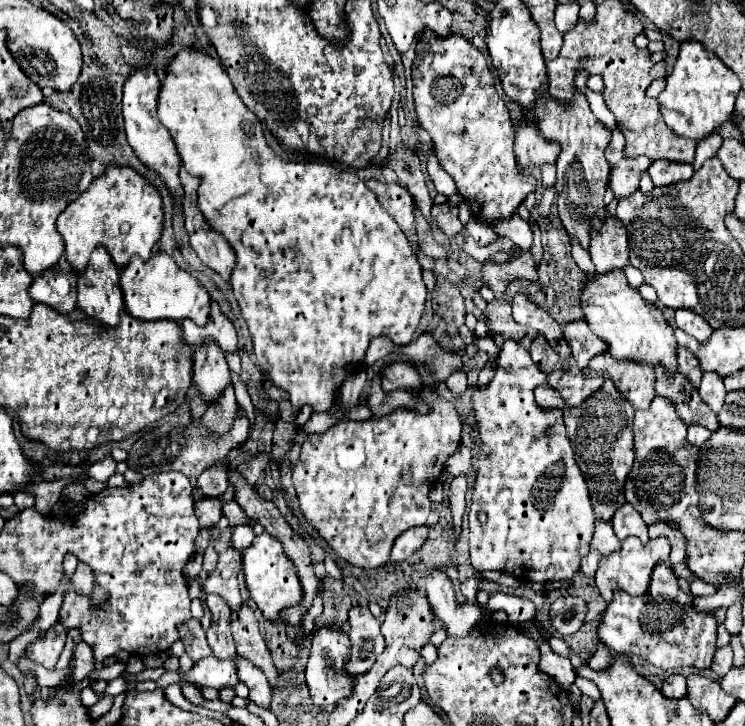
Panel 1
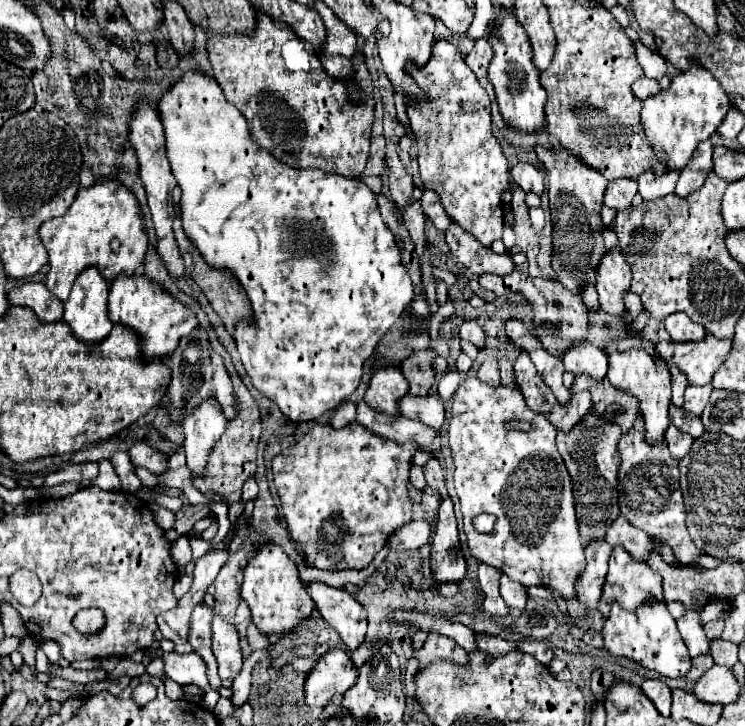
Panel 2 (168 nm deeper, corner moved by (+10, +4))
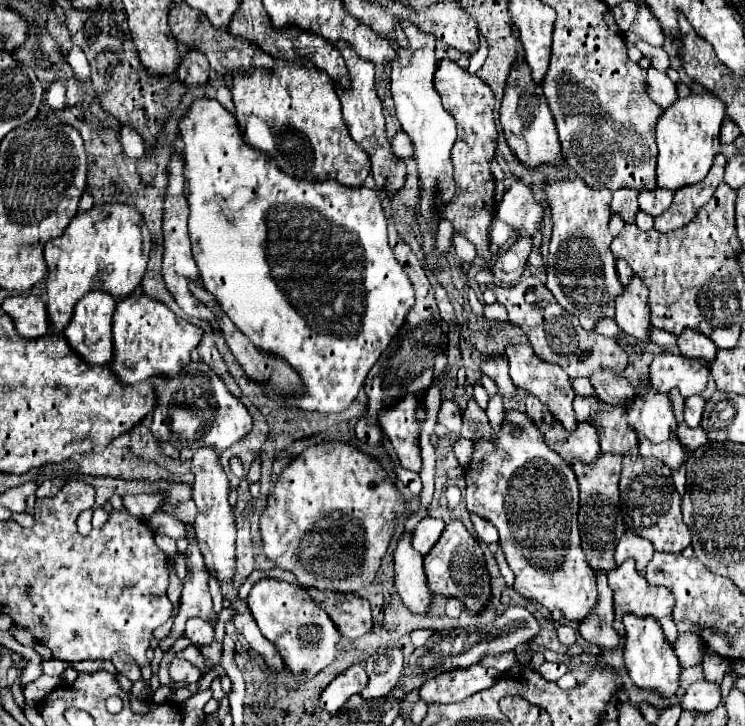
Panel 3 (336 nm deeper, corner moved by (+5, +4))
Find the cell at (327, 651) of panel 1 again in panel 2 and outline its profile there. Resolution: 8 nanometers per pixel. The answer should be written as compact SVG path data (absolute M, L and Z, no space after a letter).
M330 650L316 662L314 670L306 678L306 704L324 708L354 686L356 680L358 670L348 654L334 654Z

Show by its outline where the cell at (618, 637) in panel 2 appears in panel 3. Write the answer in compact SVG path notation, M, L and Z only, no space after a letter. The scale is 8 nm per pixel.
M631 614L623 616L623 624L625 624L623 658L631 680L639 688L649 688L661 692L663 696L673 696L681 682L681 662L673 650L673 644L667 642L661 624L653 616L637 618Z

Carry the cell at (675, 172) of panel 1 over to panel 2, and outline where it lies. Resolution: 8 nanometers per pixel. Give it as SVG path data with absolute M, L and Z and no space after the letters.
M644 172L638 180L638 194L644 202L664 198L674 192L680 172L664 172L662 176L654 176L652 172Z

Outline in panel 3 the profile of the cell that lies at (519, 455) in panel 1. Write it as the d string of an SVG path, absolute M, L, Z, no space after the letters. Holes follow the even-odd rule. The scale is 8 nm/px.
M507 410L505 420L497 428L491 428L489 438L483 438L483 430L481 430L483 426L481 426L481 422L469 422L469 428L475 434L475 438L473 438L473 456L471 456L471 460L469 460L467 468L465 468L465 474L463 474L465 476L465 484L467 484L467 488L465 488L465 504L467 504L469 514L477 514L477 516L485 518L487 522L491 522L499 530L499 546L501 546L501 550L505 554L505 560L507 560L509 568L515 574L515 590L521 596L543 604L547 610L561 610L567 620L581 620L581 618L585 618L593 610L593 606L597 602L597 586L595 586L595 572L589 566L589 562L585 560L585 554L583 554L583 548L581 548L581 536L579 536L579 528L577 528L579 488L577 488L577 480L575 480L573 470L569 468L569 464L561 456L557 456L555 450L551 450L547 446L545 436L537 428L537 424L525 412L521 412L521 410ZM511 424L519 424L523 428L523 432L521 434L513 434L511 432Z

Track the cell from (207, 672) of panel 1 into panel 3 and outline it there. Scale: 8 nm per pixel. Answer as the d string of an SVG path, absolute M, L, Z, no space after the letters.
M173 660L169 666L169 674L173 680L187 680L187 682L197 682L203 676L201 670L187 660Z

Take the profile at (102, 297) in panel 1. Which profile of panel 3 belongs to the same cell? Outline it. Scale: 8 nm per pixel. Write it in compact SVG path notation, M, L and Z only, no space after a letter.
M87 292L75 306L71 322L65 326L63 336L69 340L69 346L85 356L89 364L107 364L113 358L113 334L111 334L111 318L115 312L115 298L109 292Z

